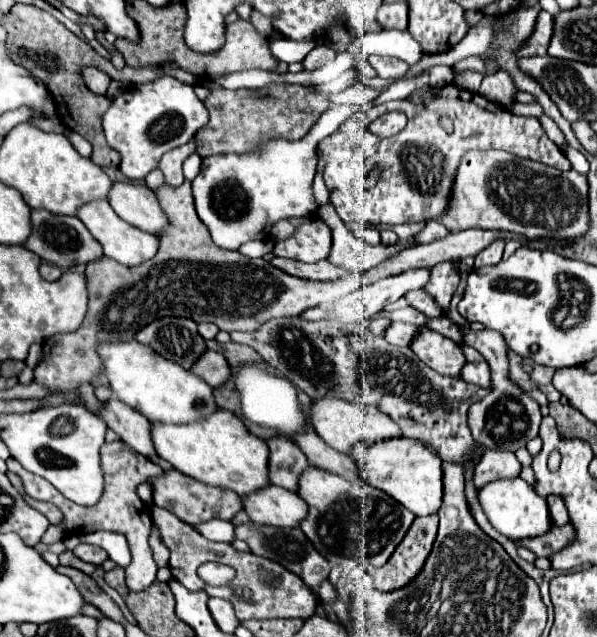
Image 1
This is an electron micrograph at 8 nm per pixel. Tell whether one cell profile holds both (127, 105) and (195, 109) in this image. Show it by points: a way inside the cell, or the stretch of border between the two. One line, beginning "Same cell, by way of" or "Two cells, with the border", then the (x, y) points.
Same cell, by way of (157, 100)

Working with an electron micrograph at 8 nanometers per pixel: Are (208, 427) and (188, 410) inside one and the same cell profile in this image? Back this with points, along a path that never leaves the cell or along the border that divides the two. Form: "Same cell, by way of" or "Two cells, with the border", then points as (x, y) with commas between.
Two cells, with the border (150, 421), (163, 421), (169, 424), (186, 424), (210, 416), (216, 409), (218, 409), (218, 407)

